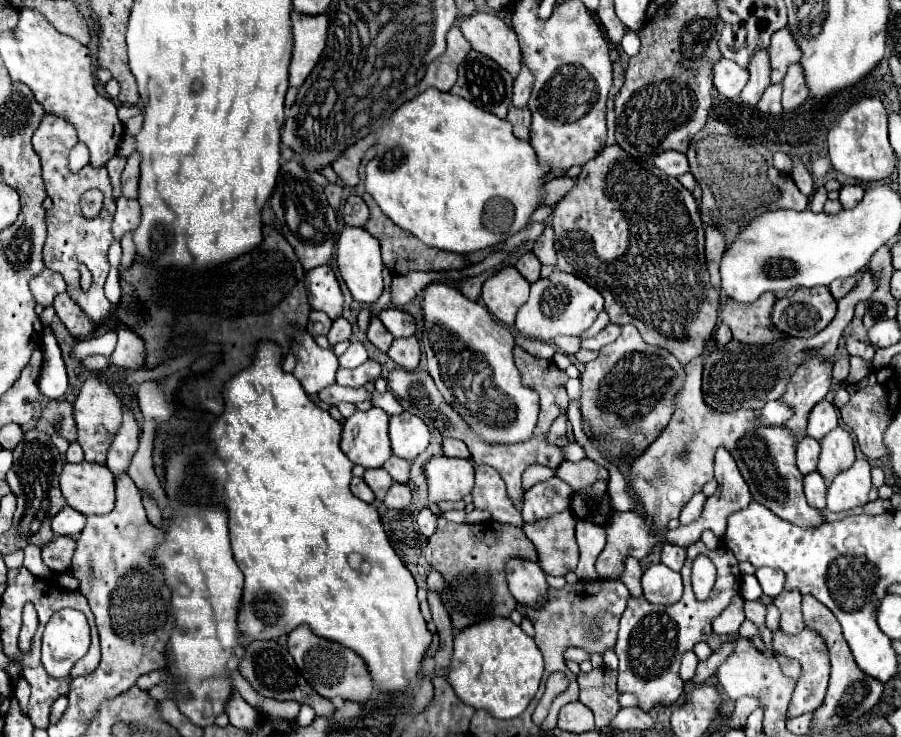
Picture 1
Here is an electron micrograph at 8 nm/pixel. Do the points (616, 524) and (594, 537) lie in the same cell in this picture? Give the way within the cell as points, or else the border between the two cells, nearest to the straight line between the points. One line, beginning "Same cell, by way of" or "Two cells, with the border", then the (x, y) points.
Two cells, with the border (599, 579), (595, 563), (607, 542), (606, 531), (603, 526)

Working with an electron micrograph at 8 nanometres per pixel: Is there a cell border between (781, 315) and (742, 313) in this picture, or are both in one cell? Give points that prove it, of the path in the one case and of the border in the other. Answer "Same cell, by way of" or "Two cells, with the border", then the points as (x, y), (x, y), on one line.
Two cells, with the border (777, 297), (775, 308), (772, 310), (772, 322), (776, 325), (776, 328), (779, 328), (782, 332), (784, 332), (784, 334), (787, 334), (789, 337)

